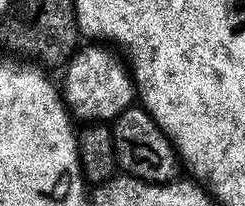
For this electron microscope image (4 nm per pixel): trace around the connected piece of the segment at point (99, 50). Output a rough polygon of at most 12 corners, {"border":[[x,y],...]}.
{"border":[[98,42],[64,65],[79,121],[112,122],[135,103],[121,55]]}

